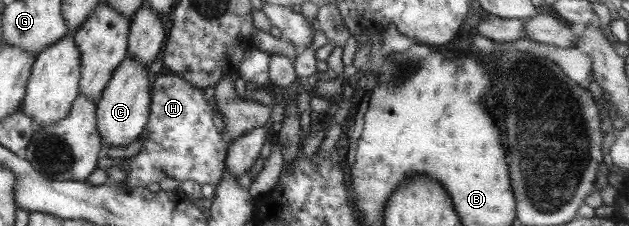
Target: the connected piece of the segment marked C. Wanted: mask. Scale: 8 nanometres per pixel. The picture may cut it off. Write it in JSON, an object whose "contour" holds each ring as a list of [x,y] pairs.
{"contour":[[[130,55],[119,62],[112,71],[110,82],[96,101],[95,116],[99,138],[108,148],[128,146],[137,141],[143,132],[150,111],[151,78],[147,78],[147,68],[135,61]]]}

